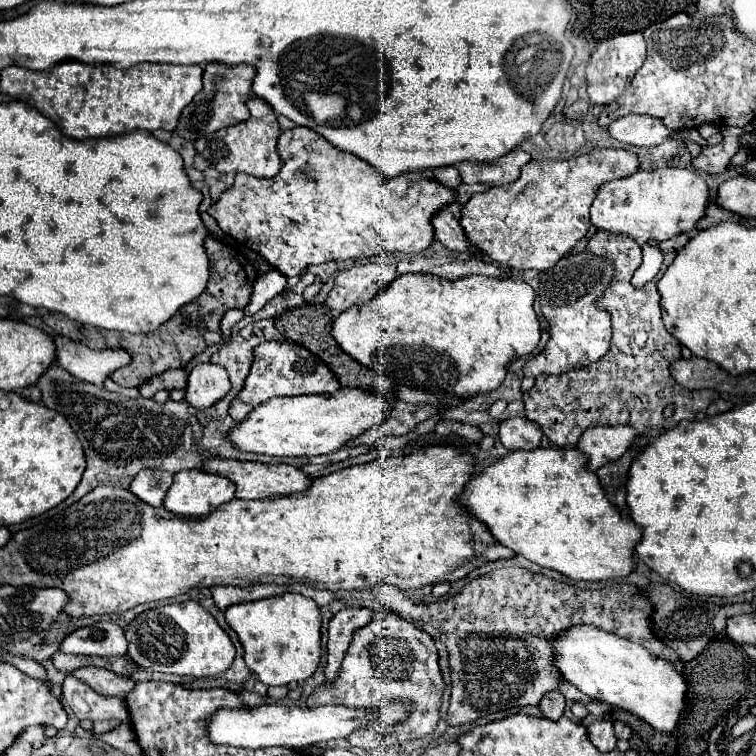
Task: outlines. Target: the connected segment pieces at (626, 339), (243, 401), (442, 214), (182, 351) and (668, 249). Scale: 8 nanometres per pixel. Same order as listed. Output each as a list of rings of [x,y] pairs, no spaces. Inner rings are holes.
[[[597,230],[587,244],[587,252],[607,256],[615,262],[615,278],[597,302],[613,320],[609,352],[591,366],[559,376],[535,378],[535,386],[523,394],[527,418],[559,448],[573,448],[577,436],[593,426],[621,424],[643,434],[647,428],[667,430],[683,420],[703,420],[707,406],[719,394],[715,390],[687,390],[669,374],[669,366],[681,358],[681,346],[663,328],[657,280],[647,282],[643,288],[633,288],[629,282],[641,264],[641,246],[627,234]],[[669,404],[675,408],[671,424],[661,416]]]
[[[263,342],[255,350],[255,360],[251,372],[245,380],[243,390],[231,402],[229,414],[235,422],[241,422],[257,404],[273,396],[299,396],[299,394],[327,394],[339,390],[335,374],[327,368],[323,360],[311,354],[307,348],[293,342]]]
[[[453,202],[439,210],[433,218],[437,240],[452,251],[468,252],[475,258],[481,258],[481,252],[467,240],[465,230],[459,224],[459,204]]]
[[[205,238],[205,250],[207,250],[207,256],[211,258],[211,264],[209,264],[211,274],[209,274],[209,284],[207,284],[205,292],[195,302],[189,302],[183,308],[179,308],[179,312],[173,318],[169,318],[163,326],[159,326],[155,332],[149,332],[149,334],[107,332],[101,328],[93,328],[93,326],[85,326],[85,324],[67,320],[61,314],[47,314],[45,324],[53,332],[57,332],[69,340],[81,342],[91,350],[105,350],[105,348],[127,350],[131,356],[129,366],[123,366],[109,376],[119,386],[129,386],[129,388],[141,386],[145,380],[155,378],[167,370],[185,368],[193,356],[197,356],[205,348],[221,342],[219,322],[221,322],[223,314],[229,308],[243,310],[251,300],[253,284],[255,284],[255,268],[243,254],[239,254],[237,250],[233,250],[231,246],[227,246],[225,242],[215,240],[215,238]]]
[[[679,234],[679,236],[675,236],[675,238],[671,238],[671,240],[663,240],[663,242],[657,242],[659,244],[659,248],[661,248],[661,252],[663,252],[663,256],[665,256],[665,260],[663,260],[663,266],[661,266],[661,272],[655,276],[657,280],[663,276],[663,272],[667,270],[667,266],[673,262],[673,258],[677,256],[677,252],[679,252],[679,248],[683,248],[685,244],[687,244],[687,236],[685,234]]]

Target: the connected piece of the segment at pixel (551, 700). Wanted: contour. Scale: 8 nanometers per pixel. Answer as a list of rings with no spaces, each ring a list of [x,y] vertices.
[[[551,690],[545,694],[545,698],[539,702],[539,710],[545,718],[549,720],[559,720],[563,716],[563,710],[565,710],[565,698],[561,692],[557,690]]]

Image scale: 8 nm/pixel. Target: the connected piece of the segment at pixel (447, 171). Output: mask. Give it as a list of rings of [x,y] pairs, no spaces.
[[[449,166],[449,168],[439,168],[439,170],[433,170],[433,176],[431,178],[435,178],[437,182],[441,182],[441,184],[445,184],[445,186],[449,186],[449,188],[457,188],[459,186],[459,182],[461,182],[461,178],[459,178],[459,172],[453,168],[453,166]]]

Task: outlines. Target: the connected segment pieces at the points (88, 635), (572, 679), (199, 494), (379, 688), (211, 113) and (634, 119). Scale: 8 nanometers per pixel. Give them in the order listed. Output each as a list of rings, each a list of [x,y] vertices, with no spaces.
[[[97,622],[75,630],[61,642],[61,650],[67,654],[85,656],[125,656],[127,640],[123,630],[113,622]]]
[[[579,624],[557,634],[553,642],[553,658],[563,680],[573,684],[577,690],[593,700],[607,702],[643,718],[655,730],[671,732],[683,714],[687,692],[683,676],[669,660],[651,654],[647,648],[631,640],[589,624]]]
[[[183,470],[173,478],[173,484],[165,496],[165,508],[185,518],[201,518],[213,512],[219,504],[229,502],[231,498],[235,498],[235,484],[229,478],[209,474],[205,470]]]
[[[377,610],[371,622],[353,634],[353,642],[341,662],[341,670],[335,682],[331,686],[317,686],[307,698],[307,706],[317,708],[323,704],[343,704],[377,708],[393,700],[411,700],[415,706],[411,720],[405,720],[399,726],[387,730],[379,724],[371,724],[369,728],[361,728],[357,734],[353,732],[347,738],[351,746],[387,748],[397,742],[403,744],[415,738],[423,738],[437,728],[443,690],[445,682],[441,678],[439,654],[433,638],[391,610]]]
[[[205,64],[203,70],[203,90],[193,98],[189,106],[183,108],[175,134],[183,140],[197,140],[205,134],[213,134],[221,128],[231,124],[239,124],[249,118],[249,110],[245,106],[251,94],[251,80],[255,68],[241,64],[241,66],[225,66],[225,64]]]
[[[627,114],[617,118],[607,130],[615,140],[631,146],[657,146],[675,132],[663,126],[659,118],[643,114]]]

